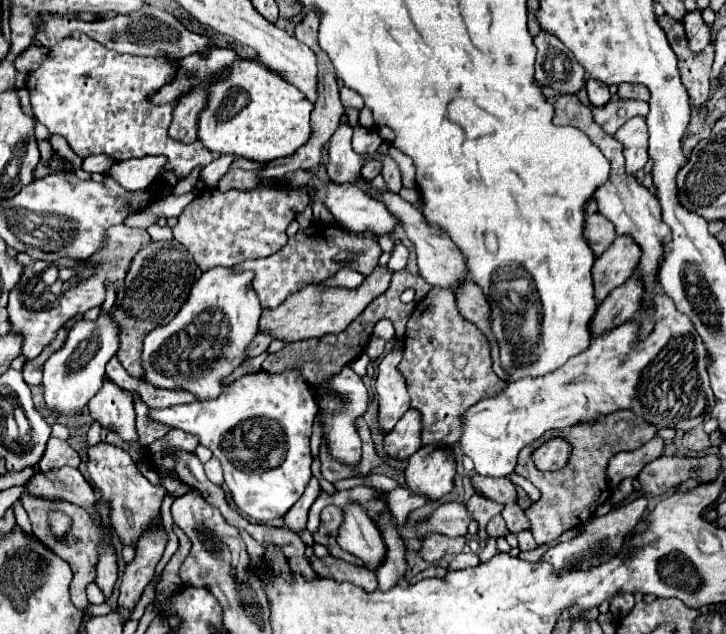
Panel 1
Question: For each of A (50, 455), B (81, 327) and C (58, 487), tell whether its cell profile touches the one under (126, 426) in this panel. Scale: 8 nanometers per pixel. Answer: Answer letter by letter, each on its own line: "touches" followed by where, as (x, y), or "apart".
A: apart
B: touches (94, 394)
C: apart

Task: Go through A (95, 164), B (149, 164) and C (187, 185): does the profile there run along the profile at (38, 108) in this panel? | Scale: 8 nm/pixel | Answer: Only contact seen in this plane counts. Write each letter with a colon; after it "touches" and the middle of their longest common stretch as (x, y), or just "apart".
A: touches (101, 154)
B: touches (146, 155)
C: touches (191, 172)

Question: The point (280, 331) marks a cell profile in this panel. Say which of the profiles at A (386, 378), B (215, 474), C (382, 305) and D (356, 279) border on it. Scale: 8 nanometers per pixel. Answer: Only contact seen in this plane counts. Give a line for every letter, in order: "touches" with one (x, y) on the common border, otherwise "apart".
A: apart
B: apart
C: touches (349, 323)
D: touches (340, 287)

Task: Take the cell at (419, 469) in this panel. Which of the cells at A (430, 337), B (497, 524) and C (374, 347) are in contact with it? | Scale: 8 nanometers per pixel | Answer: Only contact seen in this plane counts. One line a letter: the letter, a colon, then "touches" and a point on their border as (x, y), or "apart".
A: touches (434, 446)
B: apart
C: apart

